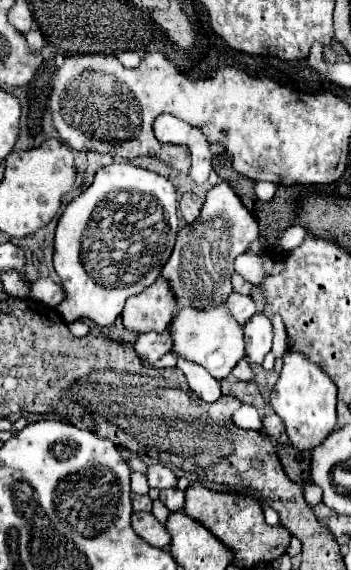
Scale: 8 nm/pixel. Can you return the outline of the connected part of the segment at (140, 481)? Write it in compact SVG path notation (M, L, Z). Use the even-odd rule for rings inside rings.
M132 472L132 492L136 494L148 494L148 482L146 482L146 476L144 474L138 474L138 472Z

